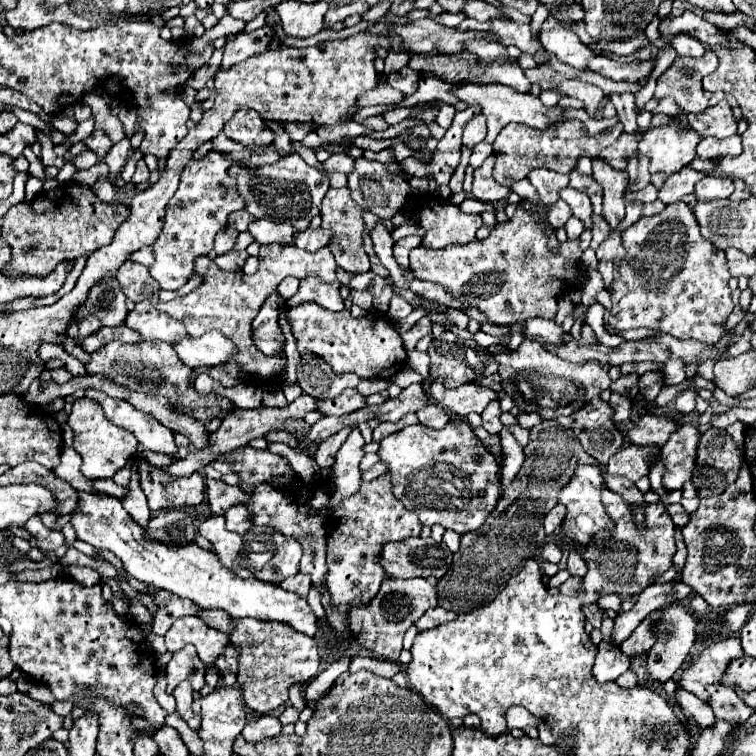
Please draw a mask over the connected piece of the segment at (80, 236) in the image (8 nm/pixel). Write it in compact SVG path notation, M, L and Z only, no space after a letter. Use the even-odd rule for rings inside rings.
M65 183L63 187L57 187L35 201L23 201L11 207L3 217L1 239L5 239L15 251L11 271L3 271L3 275L45 277L55 269L57 263L77 259L79 255L91 255L99 247L111 243L111 235L115 235L115 227L119 227L123 219L127 219L125 205L105 203L89 187L79 183ZM31 243L35 243L35 251L25 249L31 247Z

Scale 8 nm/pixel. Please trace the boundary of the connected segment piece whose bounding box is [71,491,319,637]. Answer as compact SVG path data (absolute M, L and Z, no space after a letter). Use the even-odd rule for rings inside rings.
M79 493L79 511L73 513L71 525L77 533L77 539L91 543L99 549L113 551L125 571L137 581L149 583L157 589L165 589L173 595L185 597L197 603L203 609L223 609L231 617L253 617L259 621L279 621L287 623L295 631L315 637L319 631L317 617L307 605L307 599L289 593L281 587L267 587L267 583L259 583L259 579L239 579L229 569L219 567L213 573L213 563L219 563L219 557L213 551L205 551L195 543L187 543L181 547L169 547L155 539L145 537L143 529L131 519L131 515L123 509L117 497L109 495L93 495Z

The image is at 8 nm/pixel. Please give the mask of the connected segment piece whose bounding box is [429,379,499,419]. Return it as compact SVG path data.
M441 379L429 383L429 395L447 413L463 417L463 419L471 411L473 413L483 413L483 409L491 401L499 399L499 395L493 389L481 387L481 385L473 385L473 383L459 385L457 389L445 389L445 385L443 385Z

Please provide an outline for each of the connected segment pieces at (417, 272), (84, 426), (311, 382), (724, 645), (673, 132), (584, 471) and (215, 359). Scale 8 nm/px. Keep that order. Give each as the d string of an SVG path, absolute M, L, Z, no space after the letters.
M519 205L517 213L507 223L499 223L485 241L471 241L463 247L443 247L439 251L423 245L415 247L409 253L411 271L421 281L441 285L465 307L475 307L493 325L513 325L531 317L553 319L557 299L577 283L581 249L579 239L567 241L559 247L559 253L553 255L547 249L545 229L551 227L539 223L539 213L529 215Z
M87 397L85 399L75 399L73 401L73 411L71 411L67 423L75 433L73 449L83 459L81 473L87 479L109 479L109 477L113 477L139 451L137 439L129 431L123 431L121 427L115 427L109 419L105 419L103 409L93 399L87 399Z
M303 355L301 359L303 363L299 363L297 369L297 383L303 389L303 393L311 397L333 399L339 393L343 393L343 389L357 387L359 383L359 377L355 373L337 375L331 371L331 367L327 367L327 363L323 363L323 359L315 359L309 355Z
M729 637L729 639L717 641L711 647L707 647L699 657L689 661L689 667L683 671L679 685L695 693L701 701L707 701L709 699L707 685L721 683L727 665L733 659L739 659L743 655L745 653L741 649L739 639Z
M675 117L675 125L657 127L641 135L639 151L649 157L649 173L677 173L685 165L695 159L695 147L701 141L701 135L695 135L691 127L687 133L679 129L679 125L687 125L685 117Z
M579 465L569 483L559 491L557 495L557 503L561 503L567 513L559 531L559 537L565 543L573 543L573 545L587 545L591 541L591 537L599 531L599 529L607 529L611 527L611 519L607 519L607 513L603 511L603 505L599 503L599 487L603 487L603 475L601 469L597 465Z
M209 331L201 339L181 339L173 345L181 361L189 367L217 367L237 353L233 341L229 341L221 331Z

